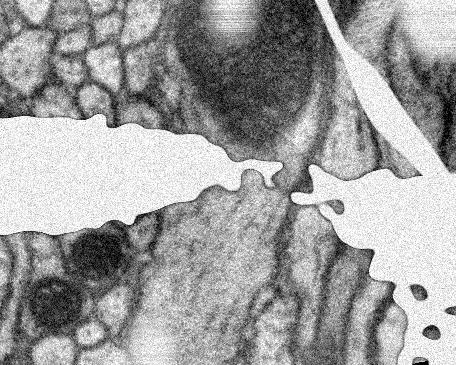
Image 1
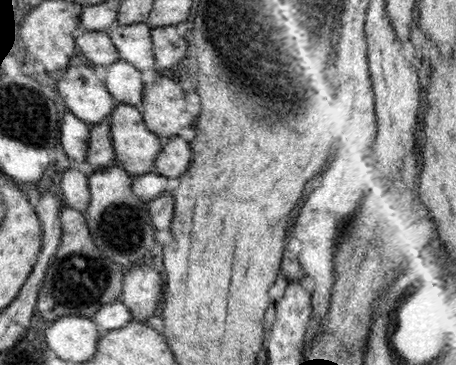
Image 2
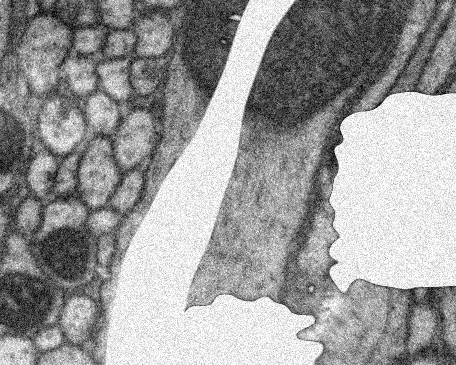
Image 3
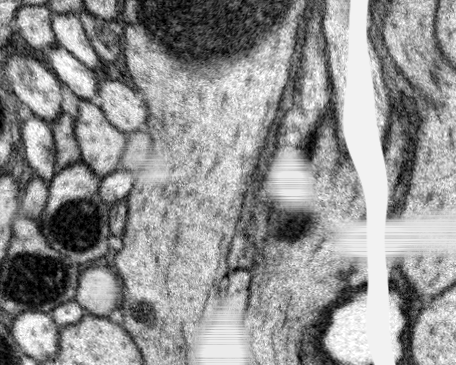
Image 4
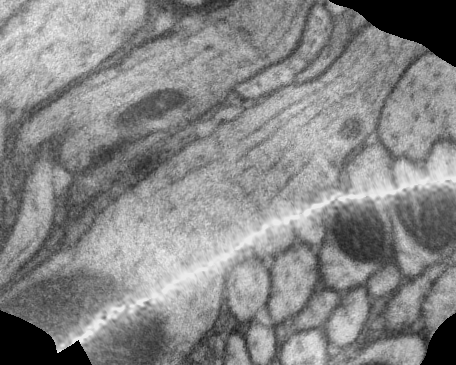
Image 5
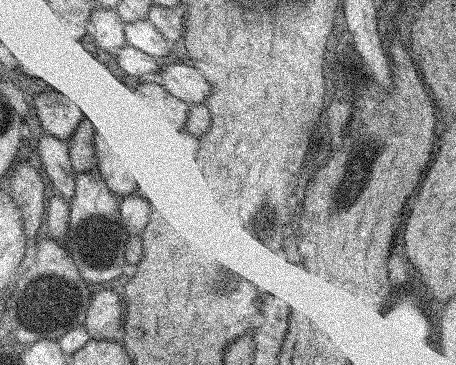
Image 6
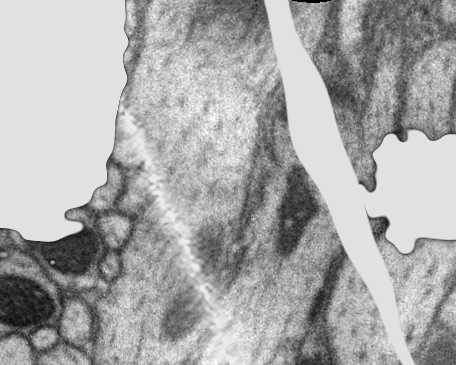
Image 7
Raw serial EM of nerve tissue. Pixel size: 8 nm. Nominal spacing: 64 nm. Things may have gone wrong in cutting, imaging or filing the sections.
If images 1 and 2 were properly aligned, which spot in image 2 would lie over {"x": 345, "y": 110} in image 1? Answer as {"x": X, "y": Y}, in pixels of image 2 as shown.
{"x": 348, "y": 86}

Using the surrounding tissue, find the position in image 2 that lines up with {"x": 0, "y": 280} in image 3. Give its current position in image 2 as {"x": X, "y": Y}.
{"x": 60, "y": 259}

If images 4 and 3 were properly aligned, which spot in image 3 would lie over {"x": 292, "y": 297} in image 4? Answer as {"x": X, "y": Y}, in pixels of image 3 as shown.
{"x": 360, "y": 354}

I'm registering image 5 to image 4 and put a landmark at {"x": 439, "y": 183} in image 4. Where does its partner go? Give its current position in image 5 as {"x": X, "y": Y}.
{"x": 52, "y": 65}

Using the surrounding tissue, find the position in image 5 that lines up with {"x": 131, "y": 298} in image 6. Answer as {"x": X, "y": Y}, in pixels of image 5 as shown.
{"x": 339, "y": 163}

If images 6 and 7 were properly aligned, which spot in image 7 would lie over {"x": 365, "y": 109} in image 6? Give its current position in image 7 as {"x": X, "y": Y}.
{"x": 297, "y": 169}

